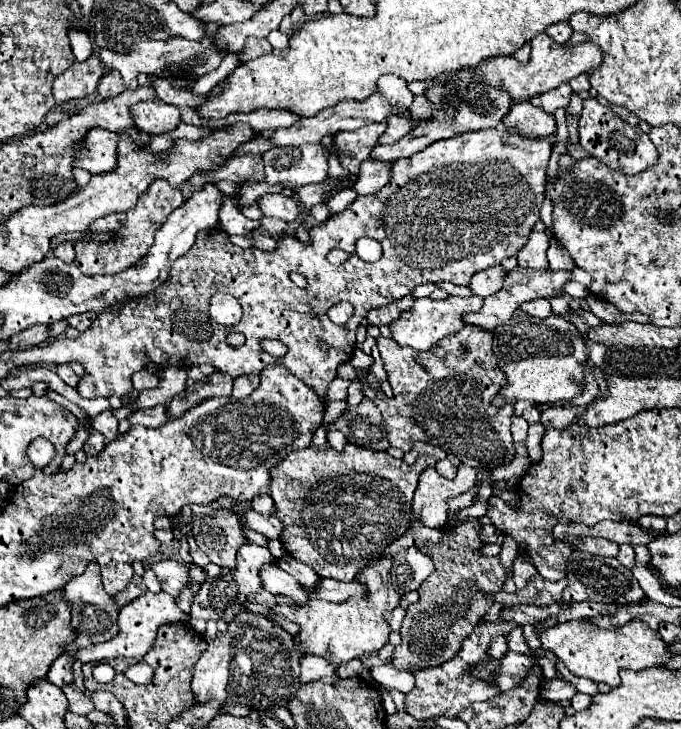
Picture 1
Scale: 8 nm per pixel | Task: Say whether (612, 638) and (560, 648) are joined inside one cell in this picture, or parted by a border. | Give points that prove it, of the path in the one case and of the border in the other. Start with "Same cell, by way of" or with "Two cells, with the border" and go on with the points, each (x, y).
Same cell, by way of (564, 647)

